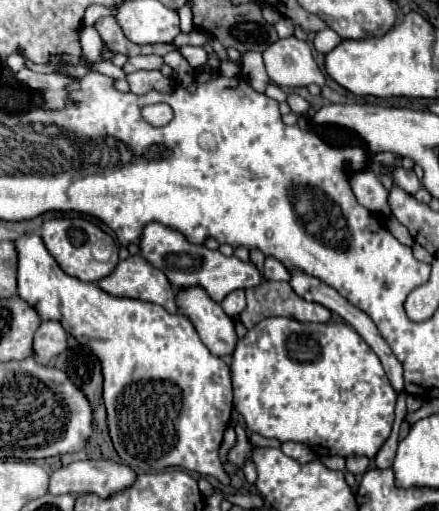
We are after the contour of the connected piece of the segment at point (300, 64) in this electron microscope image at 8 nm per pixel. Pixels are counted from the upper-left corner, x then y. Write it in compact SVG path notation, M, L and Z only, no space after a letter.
M292 37L278 39L264 51L266 73L278 87L308 87L310 83L324 85L324 75L314 63L306 41Z

